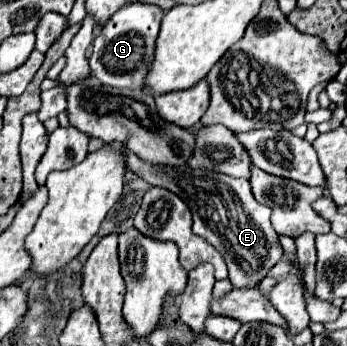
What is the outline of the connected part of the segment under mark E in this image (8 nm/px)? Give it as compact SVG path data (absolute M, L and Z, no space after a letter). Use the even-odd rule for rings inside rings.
M136 153L126 155L126 167L142 177L150 185L158 185L164 189L170 189L172 193L180 195L190 207L192 217L198 219L192 223L192 231L198 237L204 237L210 245L220 245L220 255L228 255L224 259L228 267L228 279L238 289L252 289L258 287L258 283L268 275L268 271L280 261L282 247L278 243L276 231L270 225L270 209L266 205L260 205L250 191L250 185L246 179L228 177L216 171L204 171L204 169L190 169L186 165L182 167L170 167L170 165L154 165L148 161L142 161Z

